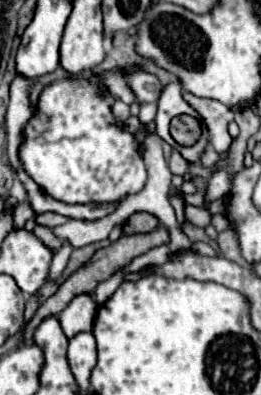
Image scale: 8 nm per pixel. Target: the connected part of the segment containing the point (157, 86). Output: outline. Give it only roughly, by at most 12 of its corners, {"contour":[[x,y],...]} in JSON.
{"contour":[[135,70],[123,74],[139,102],[157,102],[157,76]]}

